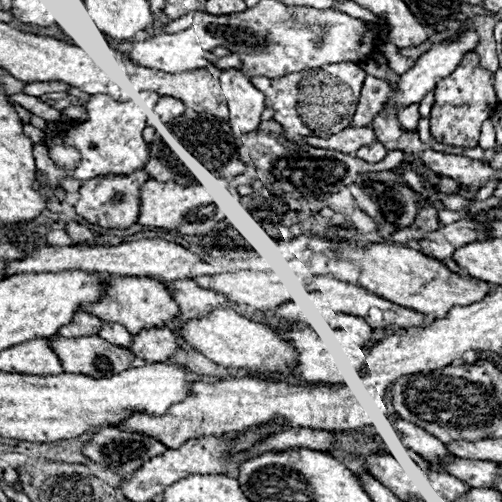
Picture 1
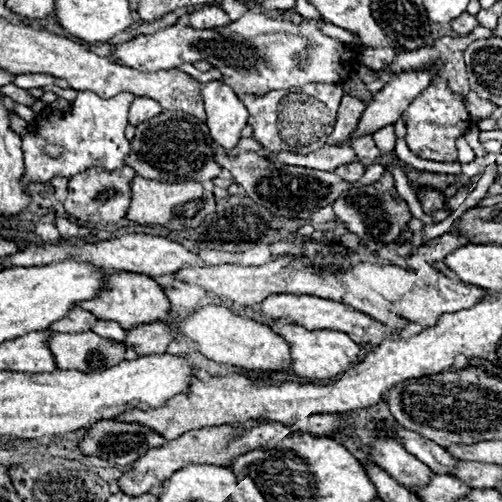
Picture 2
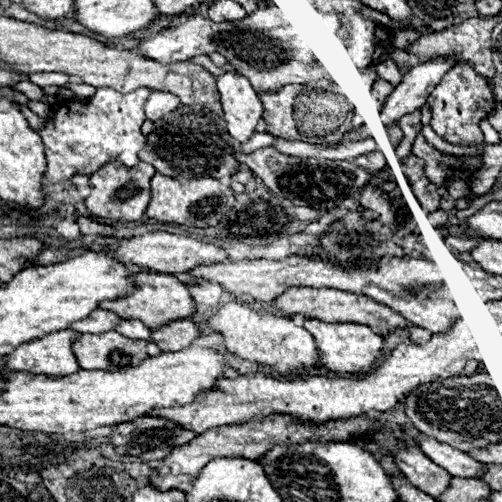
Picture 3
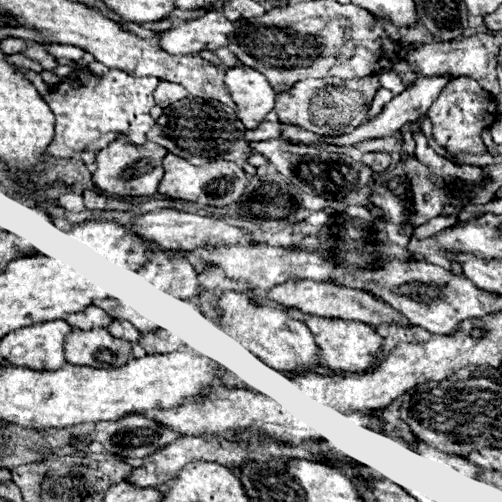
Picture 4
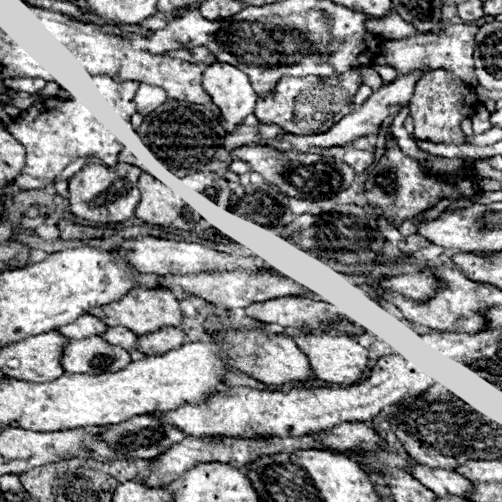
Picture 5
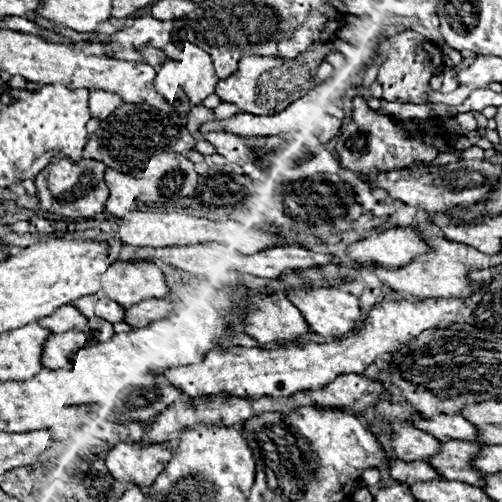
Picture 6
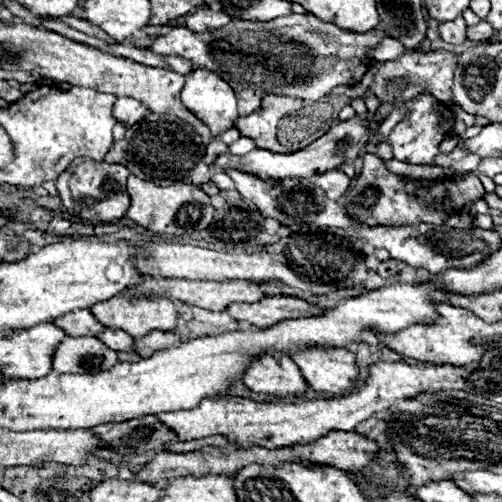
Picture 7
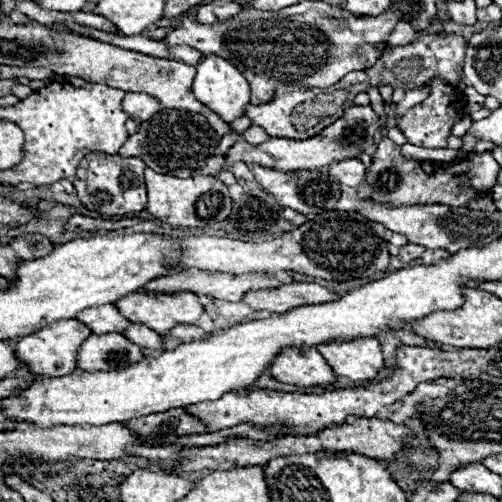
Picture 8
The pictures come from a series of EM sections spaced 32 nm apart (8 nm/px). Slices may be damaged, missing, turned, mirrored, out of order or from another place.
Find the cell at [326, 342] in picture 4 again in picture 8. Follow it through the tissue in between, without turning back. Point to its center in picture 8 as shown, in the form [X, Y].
[362, 360]

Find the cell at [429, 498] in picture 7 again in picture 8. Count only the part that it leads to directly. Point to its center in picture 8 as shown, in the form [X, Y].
[474, 478]

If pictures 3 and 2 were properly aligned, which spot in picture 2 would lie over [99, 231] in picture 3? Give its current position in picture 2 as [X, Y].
[79, 233]

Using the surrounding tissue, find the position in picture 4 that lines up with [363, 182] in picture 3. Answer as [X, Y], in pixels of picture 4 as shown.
[368, 179]

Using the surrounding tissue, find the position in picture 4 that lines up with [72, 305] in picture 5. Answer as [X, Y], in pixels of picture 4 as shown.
[84, 296]

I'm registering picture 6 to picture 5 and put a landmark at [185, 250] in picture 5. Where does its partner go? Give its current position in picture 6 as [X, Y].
[161, 221]

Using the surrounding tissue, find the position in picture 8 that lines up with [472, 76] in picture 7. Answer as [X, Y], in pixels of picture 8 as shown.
[484, 58]

